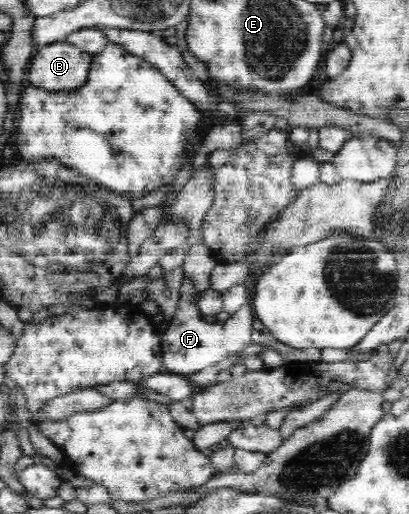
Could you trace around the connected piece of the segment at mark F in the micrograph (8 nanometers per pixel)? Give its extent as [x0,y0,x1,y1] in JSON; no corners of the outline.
[162,300,254,377]

